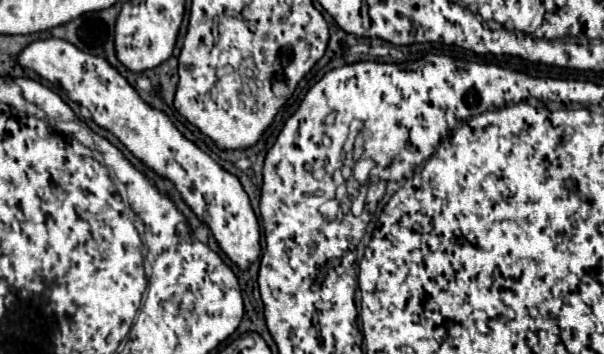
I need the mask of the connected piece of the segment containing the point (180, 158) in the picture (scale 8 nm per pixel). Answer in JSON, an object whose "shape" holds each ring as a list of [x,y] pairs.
{"shape":[[[48,38],[26,46],[20,52],[18,62],[26,68],[32,68],[52,84],[58,82],[70,100],[90,110],[98,126],[112,132],[136,158],[140,158],[154,172],[172,180],[184,202],[204,224],[208,224],[220,248],[238,268],[246,270],[260,256],[260,224],[240,180],[224,170],[218,162],[214,162],[194,142],[184,138],[184,134],[162,110],[156,110],[144,102],[128,84],[128,80],[114,66],[110,66],[106,58],[82,52],[66,40]]]}

